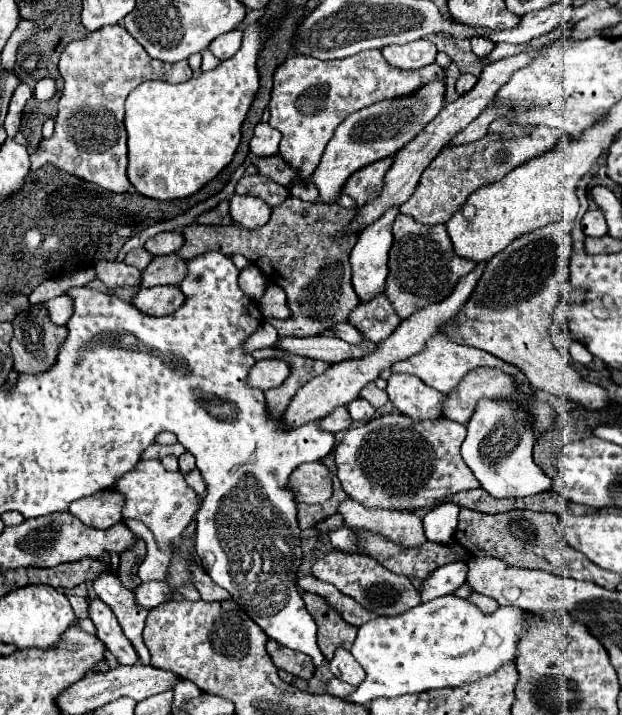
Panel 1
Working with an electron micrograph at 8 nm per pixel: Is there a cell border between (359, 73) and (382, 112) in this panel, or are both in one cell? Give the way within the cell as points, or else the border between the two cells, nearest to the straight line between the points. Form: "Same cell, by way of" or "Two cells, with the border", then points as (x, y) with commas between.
Two cells, with the border (333, 136), (336, 128), (352, 112), (357, 112), (378, 102), (408, 96), (408, 94), (415, 93), (418, 88), (429, 84)

